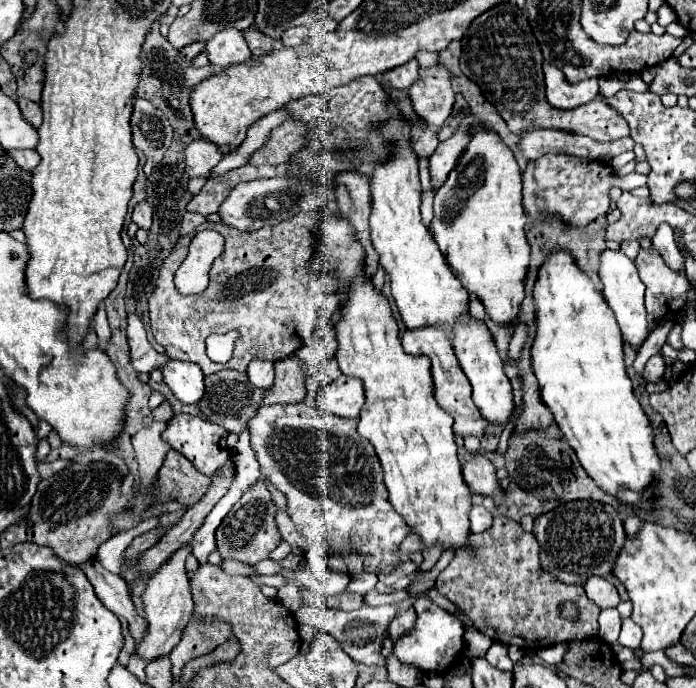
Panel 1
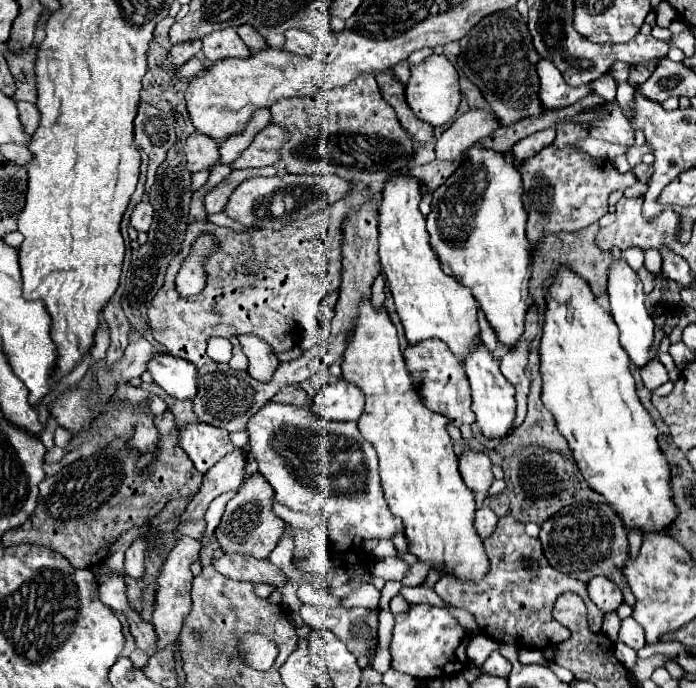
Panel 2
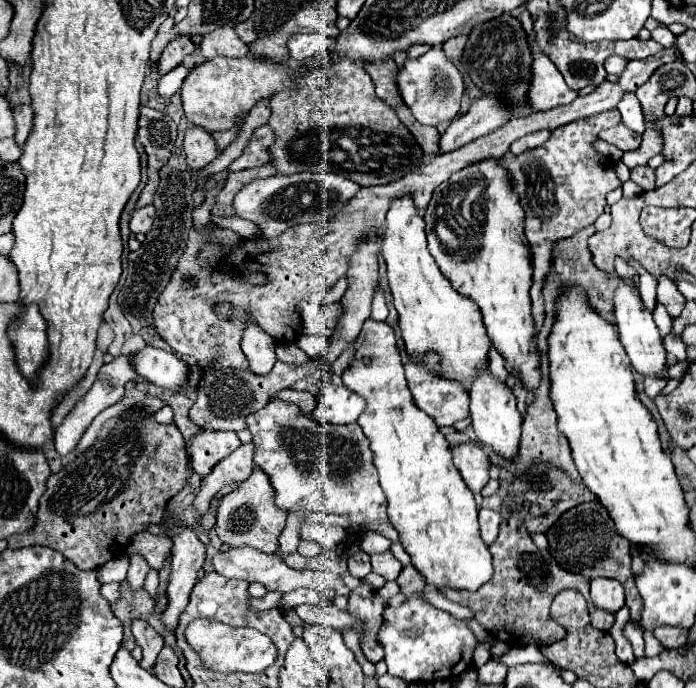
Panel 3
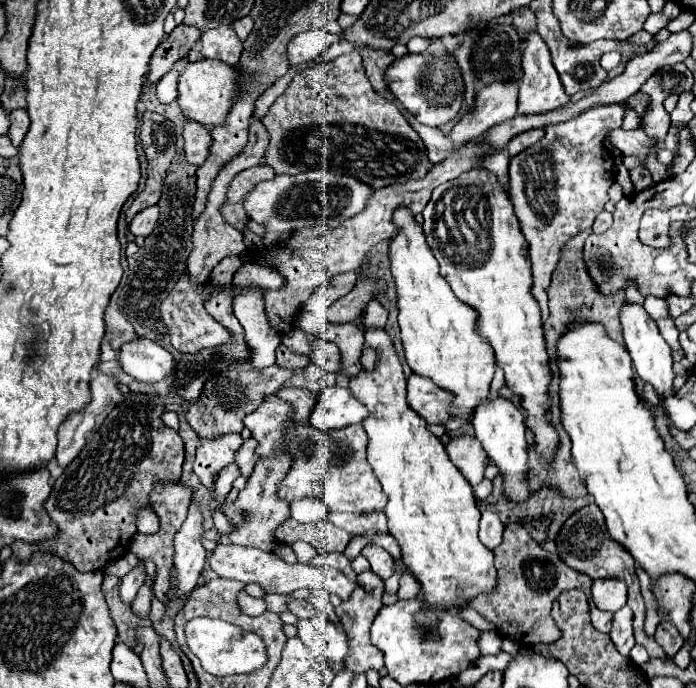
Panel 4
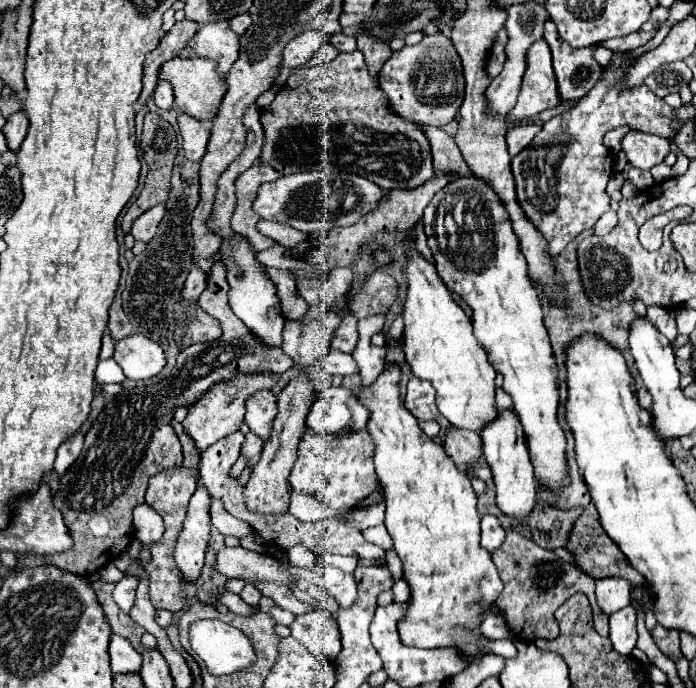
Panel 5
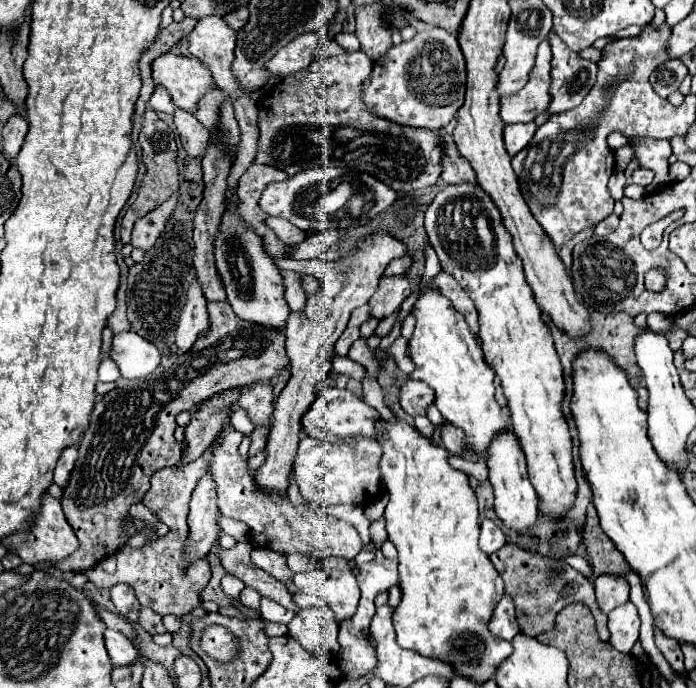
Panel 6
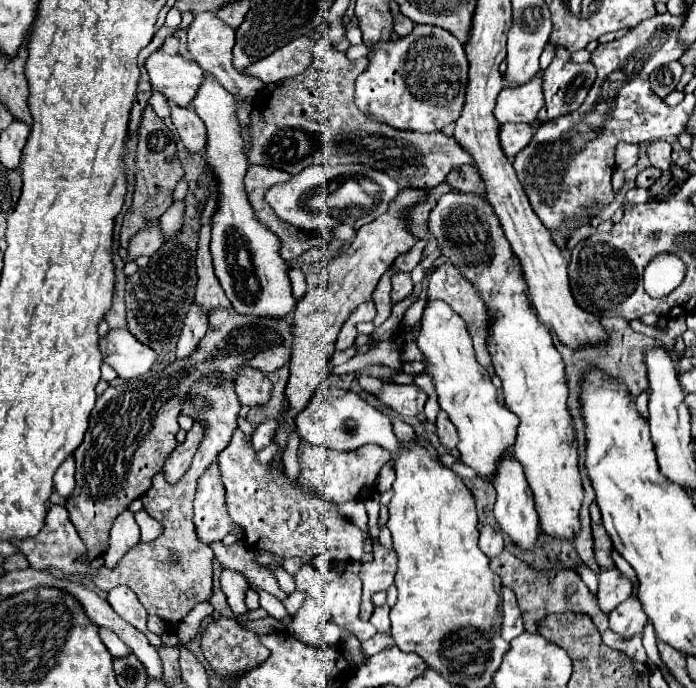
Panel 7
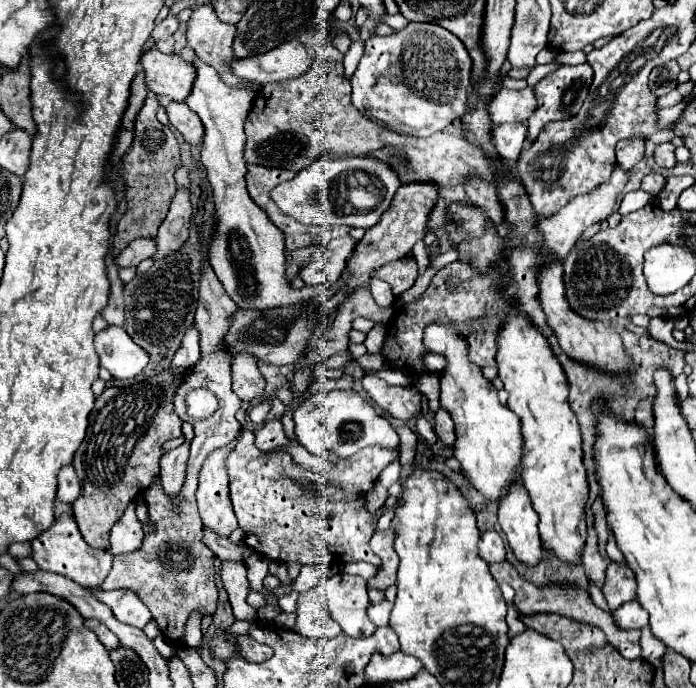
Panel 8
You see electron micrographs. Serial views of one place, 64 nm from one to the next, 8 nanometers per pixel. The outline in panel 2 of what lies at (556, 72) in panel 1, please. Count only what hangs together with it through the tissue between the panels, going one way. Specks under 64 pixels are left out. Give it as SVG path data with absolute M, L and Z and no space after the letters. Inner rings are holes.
M540 60L538 62L538 76L540 76L540 100L544 108L568 108L576 104L576 100L582 100L584 96L594 94L590 84L584 84L580 88L572 88L564 82L560 70L548 62Z

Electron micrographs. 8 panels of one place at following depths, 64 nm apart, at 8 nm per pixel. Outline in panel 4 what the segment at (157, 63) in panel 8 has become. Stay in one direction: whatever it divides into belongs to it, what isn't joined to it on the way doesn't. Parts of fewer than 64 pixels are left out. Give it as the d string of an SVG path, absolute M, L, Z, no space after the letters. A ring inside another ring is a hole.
M198 60L188 64L178 78L178 104L188 120L196 120L208 128L224 124L232 102L242 92L242 70L236 64L224 64L222 60Z

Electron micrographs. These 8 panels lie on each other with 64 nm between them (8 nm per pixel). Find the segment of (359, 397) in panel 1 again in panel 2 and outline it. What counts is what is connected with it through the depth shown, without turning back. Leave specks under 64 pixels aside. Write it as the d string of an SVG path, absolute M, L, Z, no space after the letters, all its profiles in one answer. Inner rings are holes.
M340 378L316 394L312 400L312 410L324 420L358 420L364 410L364 394L354 384Z

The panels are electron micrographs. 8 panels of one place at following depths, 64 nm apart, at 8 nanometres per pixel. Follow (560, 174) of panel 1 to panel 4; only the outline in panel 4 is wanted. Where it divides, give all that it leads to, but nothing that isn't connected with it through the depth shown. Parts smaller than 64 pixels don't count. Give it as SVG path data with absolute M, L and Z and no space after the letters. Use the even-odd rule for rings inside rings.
M624 102L612 106L594 106L576 120L548 126L546 136L538 144L526 148L510 160L508 194L520 220L522 234L530 244L534 274L532 296L542 310L542 320L548 318L546 290L550 284L550 274L558 264L560 248L572 236L590 228L596 214L600 214L604 210L604 204L608 202L608 188L614 182L614 159L610 152L604 150L602 142L608 130L622 126L622 118ZM548 160L552 168L556 198L548 198Z

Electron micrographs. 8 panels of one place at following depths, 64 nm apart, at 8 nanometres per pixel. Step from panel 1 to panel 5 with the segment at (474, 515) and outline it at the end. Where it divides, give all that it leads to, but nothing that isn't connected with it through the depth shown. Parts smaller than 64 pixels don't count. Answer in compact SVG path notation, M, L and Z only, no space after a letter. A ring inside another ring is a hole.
M486 514L482 518L482 546L486 550L496 550L504 542L504 528L500 526L498 518L492 514Z

